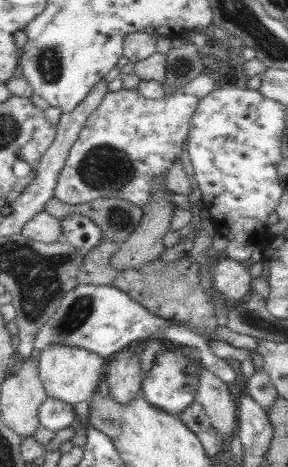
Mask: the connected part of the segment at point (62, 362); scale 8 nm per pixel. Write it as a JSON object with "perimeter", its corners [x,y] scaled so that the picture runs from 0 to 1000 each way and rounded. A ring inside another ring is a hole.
{"perimeter":[[[181,737],[156,743],[135,758],[132,801],[146,827],[170,850],[184,850],[243,867],[309,859],[354,814],[358,779],[368,769],[340,758],[274,743]]]}

